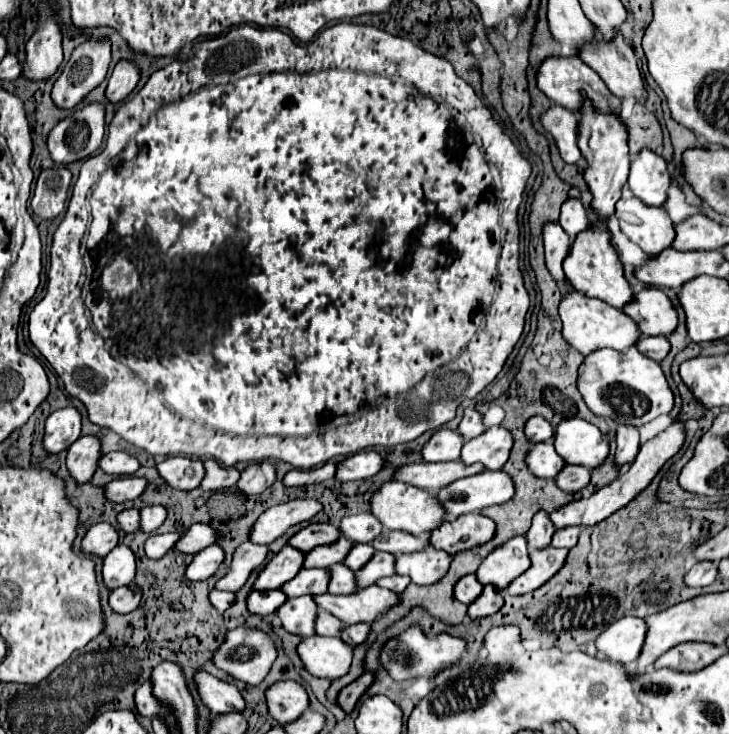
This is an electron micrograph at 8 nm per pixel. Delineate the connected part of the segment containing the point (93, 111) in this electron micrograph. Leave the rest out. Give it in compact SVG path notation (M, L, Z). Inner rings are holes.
M89 103L59 121L49 133L49 153L55 163L71 163L91 157L103 143L105 105Z

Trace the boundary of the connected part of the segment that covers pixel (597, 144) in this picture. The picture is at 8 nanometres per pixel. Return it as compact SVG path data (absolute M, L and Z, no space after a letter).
M591 103L583 105L581 125L579 125L579 149L587 159L585 181L593 193L591 209L597 213L599 221L607 221L615 213L615 203L621 199L621 187L629 177L629 147L627 147L627 131L623 127L621 117L607 117L605 113L597 113Z

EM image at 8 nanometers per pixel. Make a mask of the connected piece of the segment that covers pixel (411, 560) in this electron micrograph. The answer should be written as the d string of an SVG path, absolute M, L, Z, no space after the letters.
M431 547L427 551L399 555L397 573L411 577L411 581L417 585L431 585L441 581L443 573L449 571L451 561L453 561L453 555Z

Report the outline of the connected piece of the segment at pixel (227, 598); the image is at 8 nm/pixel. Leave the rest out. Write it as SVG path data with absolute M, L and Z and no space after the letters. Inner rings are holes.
M215 589L215 591L211 591L211 593L209 593L209 599L211 599L213 607L215 607L215 609L219 609L219 611L223 613L223 611L227 611L227 609L235 603L235 593Z

